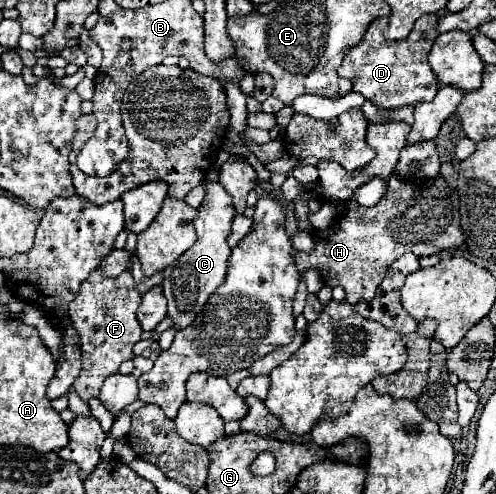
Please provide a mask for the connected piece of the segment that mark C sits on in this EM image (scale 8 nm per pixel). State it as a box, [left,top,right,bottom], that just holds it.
[164,181,236,329]

